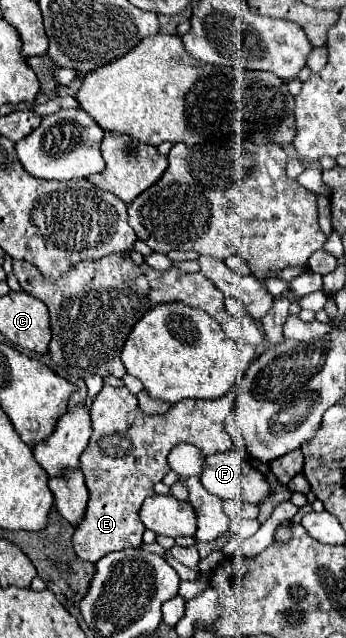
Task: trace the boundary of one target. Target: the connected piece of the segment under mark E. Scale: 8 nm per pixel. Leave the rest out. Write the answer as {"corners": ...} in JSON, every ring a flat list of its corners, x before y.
{"corners":[[105,385,95,395,95,399,91,403,93,435,89,439,87,449,79,457,79,465,81,465,81,471,85,475,85,485,87,485,87,491,89,491,89,501,87,501,85,515,75,525,75,533,73,533,73,549,83,561,97,563,107,553,141,545,141,535,143,535,145,527,139,519,139,509,141,509,143,501,153,495,153,485,159,483,169,473,167,455,175,445,179,445,179,443,195,445,203,451,203,455,229,451,231,437,225,433,223,421,225,421,227,413,233,411,235,397,237,397,237,387,233,387,219,401,187,399,187,401,179,401,179,403,171,405,171,409,163,415,145,415,137,405,137,397,131,395,125,387,115,389,115,387]]}

